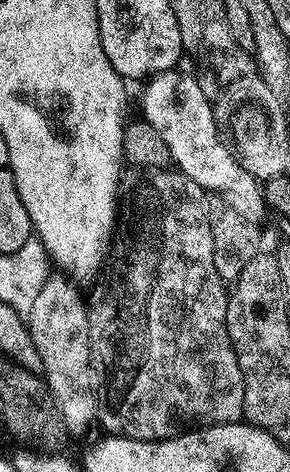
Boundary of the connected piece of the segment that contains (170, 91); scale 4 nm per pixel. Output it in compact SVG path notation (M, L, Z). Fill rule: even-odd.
M181 72L158 73L144 82L145 94L141 97L140 116L147 123L151 123L155 131L159 131L163 143L167 143L167 151L172 164L177 169L186 173L199 187L215 194L221 194L232 208L244 213L246 217L257 219L257 216L265 213L265 194L262 186L256 177L253 177L237 162L229 146L219 136L217 124L213 118L211 99L203 91L203 87L199 87L196 76L189 74L188 77L187 74Z

